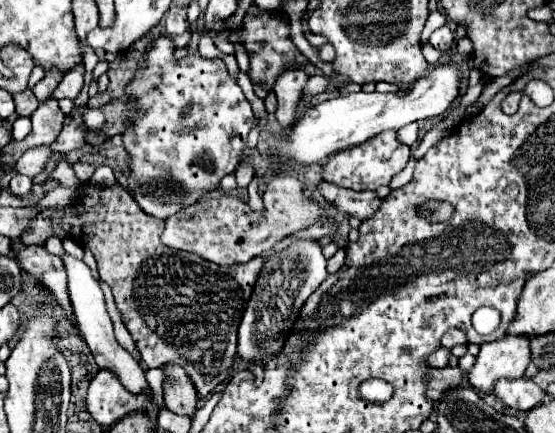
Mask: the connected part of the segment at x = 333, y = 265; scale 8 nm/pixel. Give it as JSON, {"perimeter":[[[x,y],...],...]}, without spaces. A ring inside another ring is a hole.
{"perimeter":[[[339,248],[339,250],[329,258],[329,262],[327,262],[327,270],[329,270],[329,274],[337,272],[337,270],[345,264],[345,256],[347,256],[345,248]]]}

